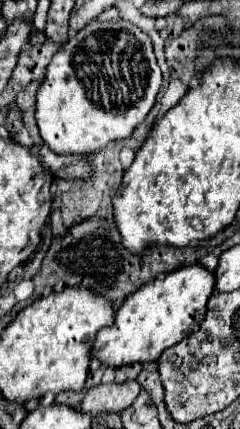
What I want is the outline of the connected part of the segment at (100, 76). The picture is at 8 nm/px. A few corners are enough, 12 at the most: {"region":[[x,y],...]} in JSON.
{"region":[[91,21],[37,91],[41,139],[95,153],[153,109],[139,27]]}

